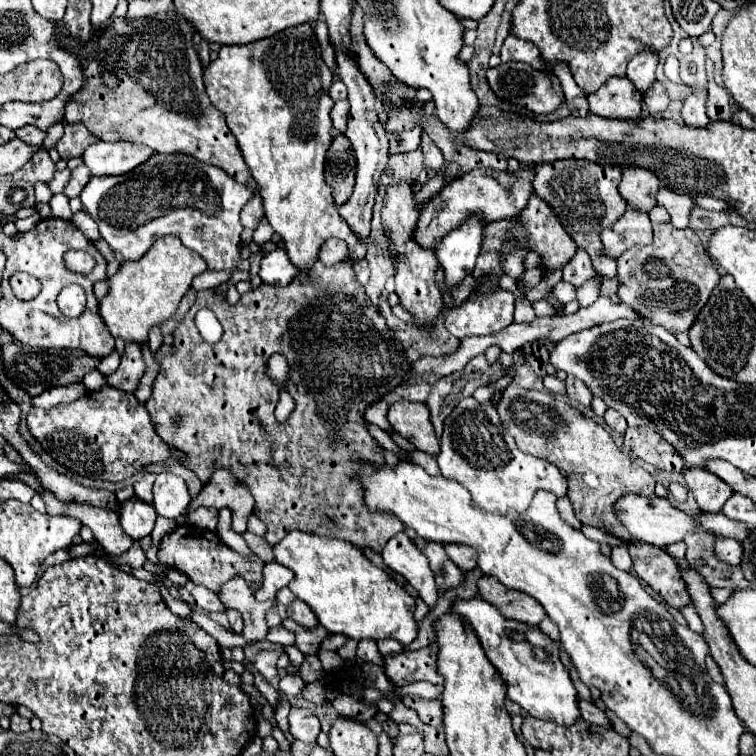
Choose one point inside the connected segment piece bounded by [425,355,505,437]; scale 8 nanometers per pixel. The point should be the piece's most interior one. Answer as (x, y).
(448, 391)

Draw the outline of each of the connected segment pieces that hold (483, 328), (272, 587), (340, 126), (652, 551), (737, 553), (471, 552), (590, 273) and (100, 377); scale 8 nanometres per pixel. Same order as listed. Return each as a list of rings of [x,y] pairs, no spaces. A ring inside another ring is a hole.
[[[493,289],[491,293],[471,293],[469,299],[451,309],[445,317],[451,335],[463,339],[467,335],[491,335],[513,323],[513,293]]]
[[[271,561],[263,567],[263,583],[261,589],[255,593],[257,601],[267,601],[267,599],[275,599],[277,591],[285,585],[291,583],[291,579],[295,577],[295,573],[291,573],[291,569],[287,569],[285,565],[279,565],[277,561]]]
[[[347,99],[336,101],[331,110],[331,119],[333,126],[338,131],[341,131],[342,134],[344,134],[347,129],[347,117],[349,110],[350,104]]]
[[[635,541],[629,543],[629,555],[633,559],[633,569],[637,571],[637,575],[653,591],[657,591],[667,605],[681,609],[691,603],[677,561],[667,555],[661,547]]]
[[[731,539],[717,541],[715,543],[715,555],[721,561],[727,561],[731,565],[739,565],[741,563],[741,557],[743,557],[743,547],[741,547],[739,541],[731,541]]]
[[[447,545],[445,547],[449,559],[461,569],[461,571],[471,571],[477,567],[477,553],[475,549],[467,545]]]
[[[577,248],[570,264],[563,268],[562,279],[575,286],[580,286],[595,275],[588,253],[581,248]]]
[[[91,371],[89,375],[85,375],[83,385],[87,385],[87,389],[89,389],[89,391],[101,389],[101,387],[105,385],[105,375],[103,375],[103,373],[99,373],[99,371]]]

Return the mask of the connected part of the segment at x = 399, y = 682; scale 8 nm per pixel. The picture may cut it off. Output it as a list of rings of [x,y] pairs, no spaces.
[[[431,643],[419,651],[389,653],[385,657],[385,675],[395,687],[405,687],[417,681],[429,681],[443,685],[443,677],[437,673],[437,645]]]

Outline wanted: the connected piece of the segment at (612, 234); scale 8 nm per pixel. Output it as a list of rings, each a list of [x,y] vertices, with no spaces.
[[[627,209],[611,229],[603,229],[601,243],[605,253],[611,259],[617,259],[623,251],[635,247],[635,245],[647,245],[653,241],[653,225],[649,221],[649,215],[639,209]]]

